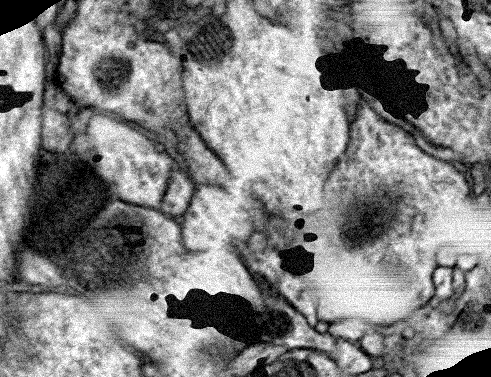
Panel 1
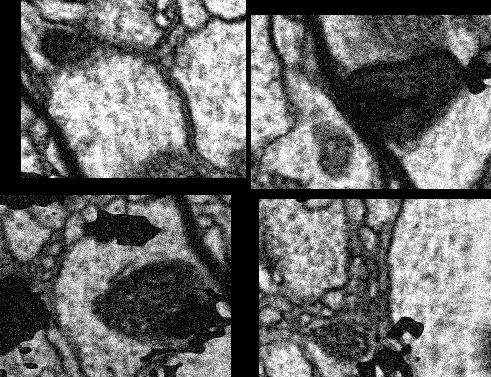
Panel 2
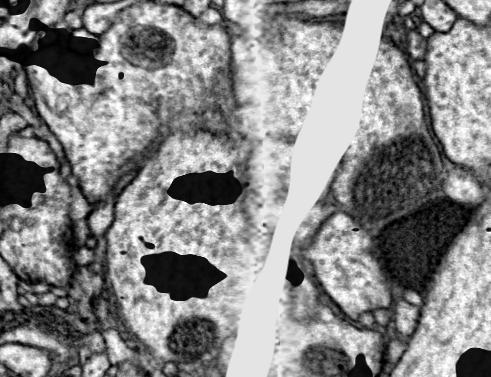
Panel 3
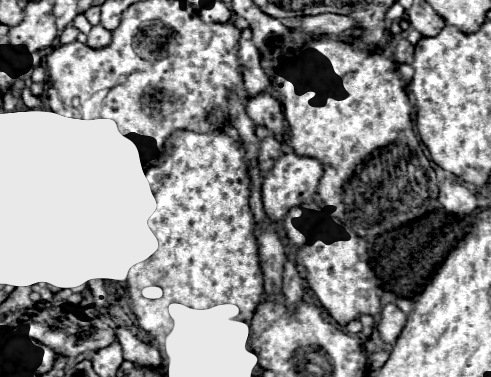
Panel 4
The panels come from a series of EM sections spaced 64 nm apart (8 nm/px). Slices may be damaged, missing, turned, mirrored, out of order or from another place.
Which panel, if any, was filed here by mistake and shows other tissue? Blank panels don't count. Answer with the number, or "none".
none

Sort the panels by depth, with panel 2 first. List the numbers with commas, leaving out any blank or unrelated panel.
2, 1, 4, 3

